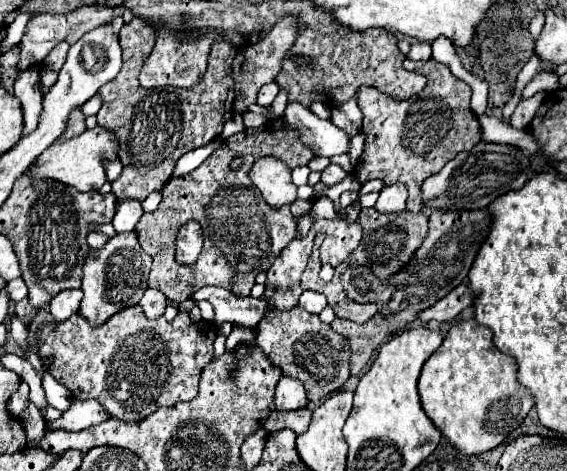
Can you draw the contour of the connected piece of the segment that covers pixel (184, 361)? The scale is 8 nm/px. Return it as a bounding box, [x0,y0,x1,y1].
[35,304,217,422]

